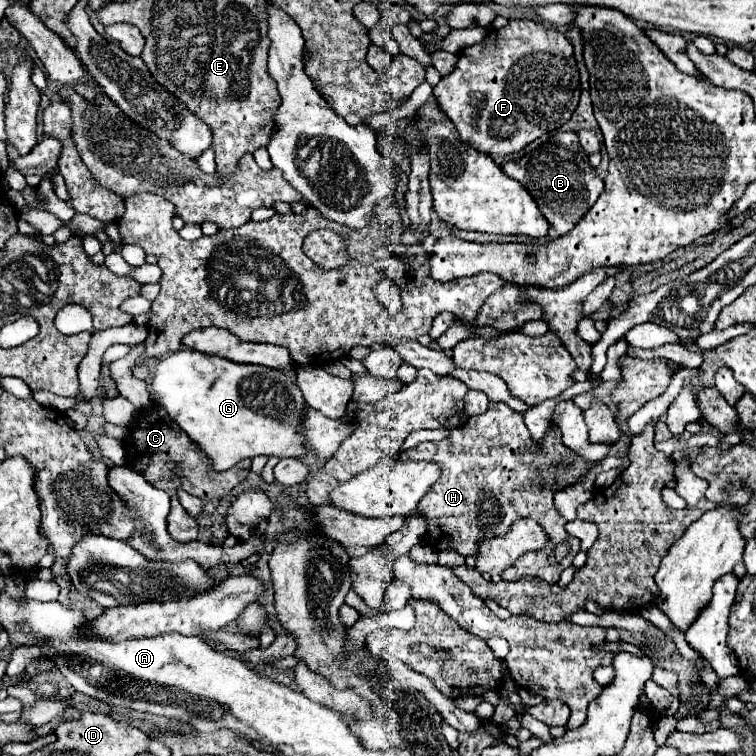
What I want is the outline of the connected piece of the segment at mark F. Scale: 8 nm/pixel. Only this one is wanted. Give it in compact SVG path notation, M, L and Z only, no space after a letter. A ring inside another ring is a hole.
M510 20L508 26L490 30L480 44L464 48L458 54L454 72L434 86L434 96L466 144L484 154L510 156L570 120L580 98L580 74L572 44L562 32L542 22Z

